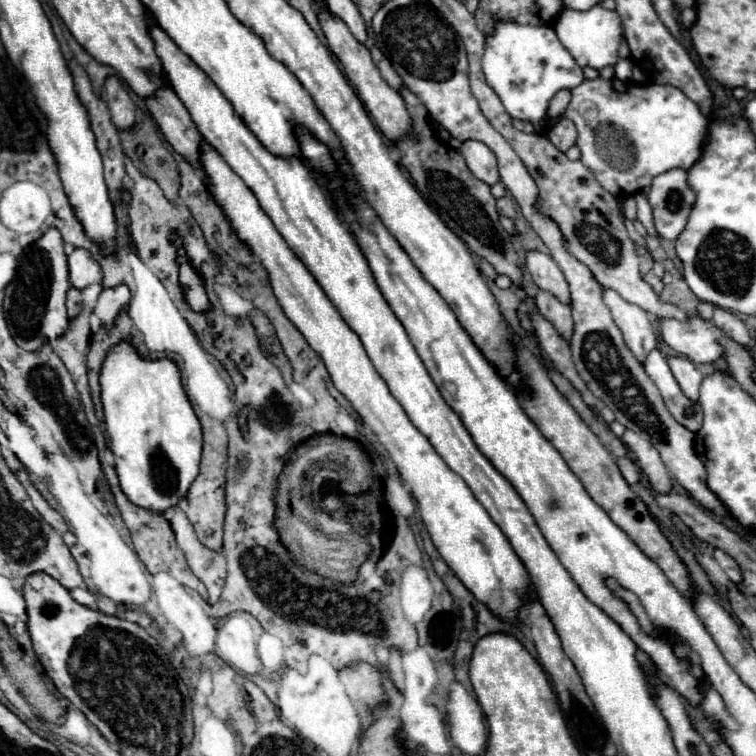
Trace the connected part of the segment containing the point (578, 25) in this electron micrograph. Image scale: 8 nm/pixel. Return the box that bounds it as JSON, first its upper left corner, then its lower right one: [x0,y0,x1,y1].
[555,4,623,70]

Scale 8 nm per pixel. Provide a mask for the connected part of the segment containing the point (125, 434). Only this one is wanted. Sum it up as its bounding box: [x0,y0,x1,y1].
[101,344,201,514]

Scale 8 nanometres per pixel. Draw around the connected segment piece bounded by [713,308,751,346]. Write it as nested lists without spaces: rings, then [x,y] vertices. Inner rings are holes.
[[[715,308],[713,324],[715,324],[719,330],[723,330],[729,338],[737,340],[737,342],[739,342],[739,344],[743,344],[743,346],[747,346],[747,344],[749,344],[749,340],[751,340],[747,326],[745,326],[745,324],[743,324],[735,314],[733,314],[733,312],[729,312],[729,310]]]

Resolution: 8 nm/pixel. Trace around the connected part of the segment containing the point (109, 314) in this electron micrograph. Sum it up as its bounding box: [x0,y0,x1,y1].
[95,286,131,330]

